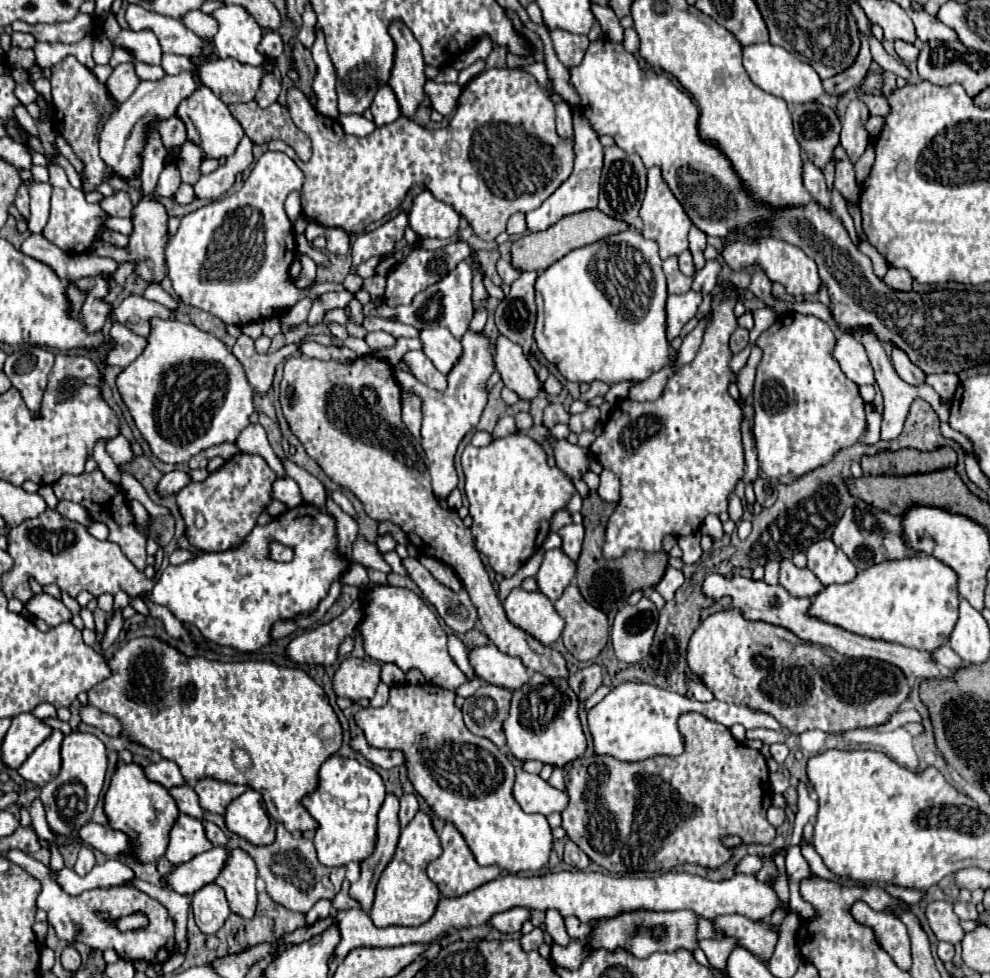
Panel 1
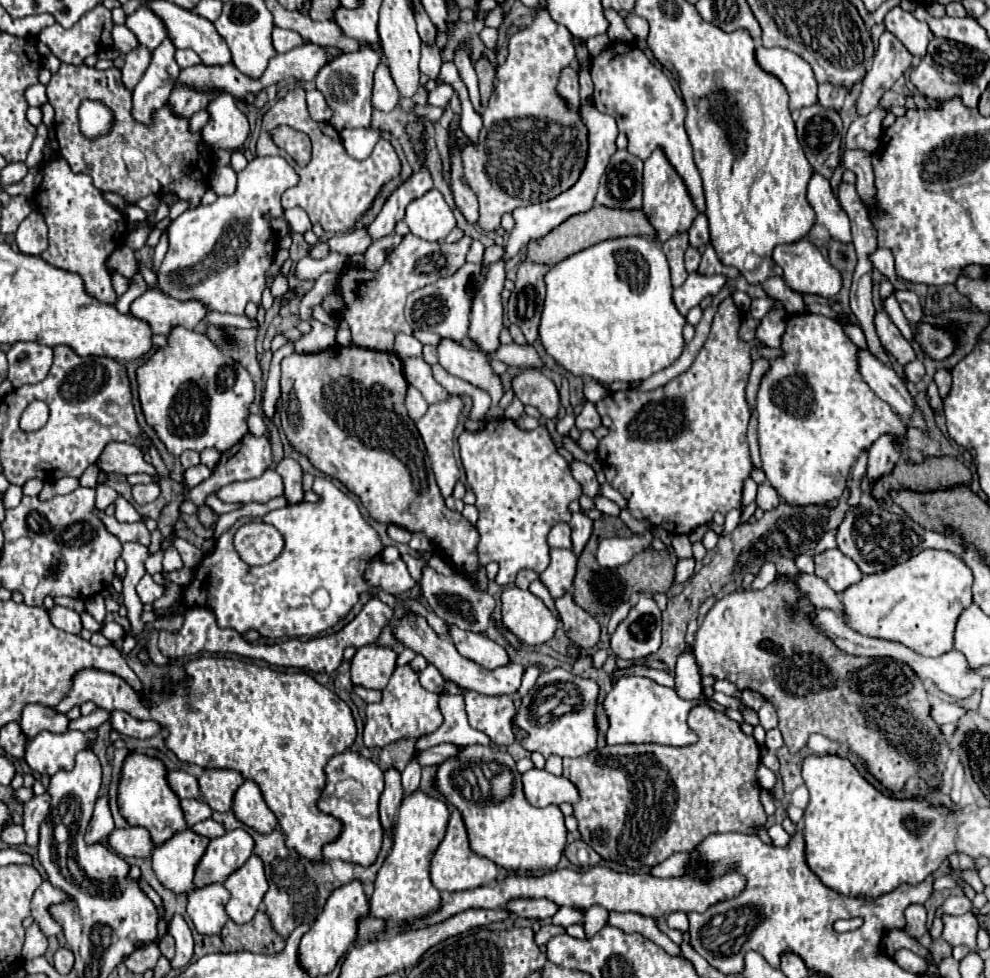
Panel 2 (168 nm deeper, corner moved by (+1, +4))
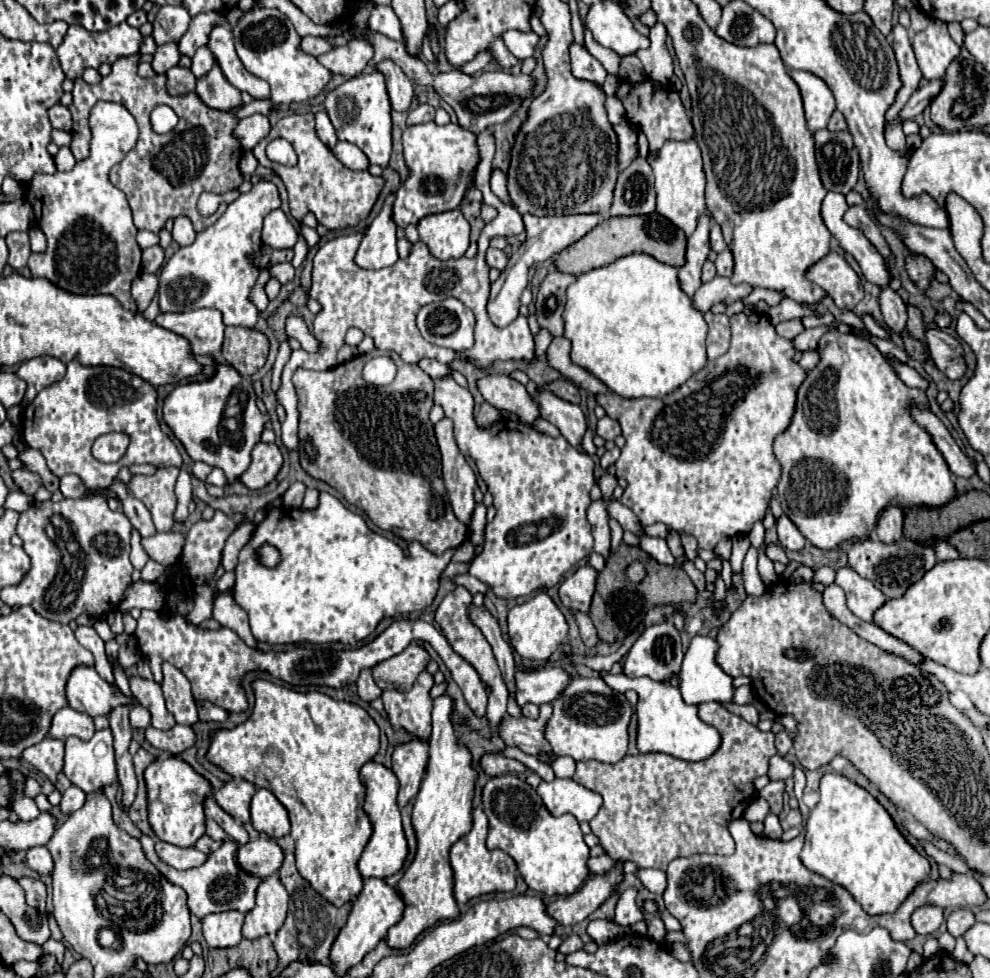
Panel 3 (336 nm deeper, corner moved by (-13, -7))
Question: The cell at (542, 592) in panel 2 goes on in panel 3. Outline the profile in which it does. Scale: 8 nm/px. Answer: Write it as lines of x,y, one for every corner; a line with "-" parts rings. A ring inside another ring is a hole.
610,672
600,673
604,681
616,692
628,690
638,692
636,716
638,716
638,750
640,752
664,752
686,762
702,762
710,758
720,746
720,734
714,726
698,718
698,706
684,704
680,690
676,686
648,680
648,678
628,678
623,673
613,675

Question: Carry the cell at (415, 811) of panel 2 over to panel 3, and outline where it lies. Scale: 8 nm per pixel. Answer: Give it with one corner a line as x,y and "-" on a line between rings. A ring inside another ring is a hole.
448,694
438,696
434,700
430,760
412,810
412,824
418,836
418,852
414,862
408,866
402,880
398,882
398,888
406,902
404,916
394,928
390,928
386,940
388,946
394,950
406,950
424,930
432,928
436,922
458,918
458,904
452,892
454,878
448,852
450,846
472,828
472,798
474,784
478,780
478,768
472,762
468,746
458,742
458,734
452,724
454,712
454,700

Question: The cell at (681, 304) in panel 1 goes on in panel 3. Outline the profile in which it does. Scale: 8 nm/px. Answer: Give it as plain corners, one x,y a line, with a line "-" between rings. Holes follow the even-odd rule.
716,276
714,280
702,284
698,288
698,292
694,294
694,304
696,308
704,314
708,312
716,302
724,302
724,304
732,304
736,300
742,300
746,298
748,294
752,292
752,286
750,284
738,284
734,286
730,282
730,278
724,278
724,276

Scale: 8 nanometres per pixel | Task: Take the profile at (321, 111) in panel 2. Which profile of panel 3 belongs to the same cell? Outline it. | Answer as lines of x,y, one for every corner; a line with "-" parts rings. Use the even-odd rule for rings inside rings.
318,112
318,114
316,114
316,134
320,136
320,140
322,140
330,150
332,150
334,144
338,142
336,132
334,132
334,128
332,128
332,124
330,124
330,120
328,120
328,116
326,116
326,112

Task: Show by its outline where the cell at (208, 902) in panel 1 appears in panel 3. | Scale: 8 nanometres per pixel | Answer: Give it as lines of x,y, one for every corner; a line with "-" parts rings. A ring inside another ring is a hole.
236,910
208,914
202,920
204,938
212,948
232,948
242,940
242,932
240,932
242,924
244,924
244,914

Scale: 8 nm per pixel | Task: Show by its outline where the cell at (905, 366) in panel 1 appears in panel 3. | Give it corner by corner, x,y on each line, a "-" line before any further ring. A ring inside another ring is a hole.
886,286
886,288
880,288
878,300
880,300
880,310
882,310
884,322
892,328
892,332
900,334
900,332
906,328
906,320
908,320
906,304
904,304
902,298
900,298
892,288
888,288
888,286

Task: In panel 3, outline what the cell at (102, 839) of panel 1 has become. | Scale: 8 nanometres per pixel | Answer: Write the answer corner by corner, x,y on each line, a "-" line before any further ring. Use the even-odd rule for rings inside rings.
156,840
156,852
160,856
160,860
164,860
166,864
170,864
176,870
188,870
188,868
196,868
200,864
204,864
204,860
208,858
206,852
200,852
196,848
180,848
162,840

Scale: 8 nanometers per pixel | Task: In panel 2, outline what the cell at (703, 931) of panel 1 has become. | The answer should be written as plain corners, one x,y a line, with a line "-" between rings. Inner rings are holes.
670,913
668,915
668,927
678,929
682,933
688,933
688,915
686,913

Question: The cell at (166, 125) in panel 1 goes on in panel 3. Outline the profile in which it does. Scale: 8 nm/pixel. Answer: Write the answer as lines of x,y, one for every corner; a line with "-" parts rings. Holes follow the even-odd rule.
214,64
214,68
208,74
198,78
196,92
204,100
206,106
216,108
216,110
230,110
230,108
242,106
240,90
234,88
232,84
228,84
228,80
220,72
218,64

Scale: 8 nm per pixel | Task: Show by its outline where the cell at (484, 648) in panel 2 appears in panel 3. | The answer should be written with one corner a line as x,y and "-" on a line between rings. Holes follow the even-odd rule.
456,586
454,592
446,594
446,598
442,600
442,604
436,610
436,624
440,626
440,630
444,632
446,640
450,642
452,650
456,654
460,654
468,664
472,664
476,668
476,672
480,674
482,682
490,688
490,698
488,698
488,710
486,710
486,718
488,718
488,726
490,732
496,734
496,728
500,726
500,720
507,714
508,691
500,670
496,668
496,660
492,656
492,648
488,644
488,640
484,640
484,634
480,632
480,628
476,628
472,624
472,620
468,620
468,608
472,604
472,596
468,594
468,590
464,586

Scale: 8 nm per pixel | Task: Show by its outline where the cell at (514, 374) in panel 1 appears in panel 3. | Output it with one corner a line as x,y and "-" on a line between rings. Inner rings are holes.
550,390
538,392
536,400
540,404
540,414
544,420
548,420
550,424
558,426
558,430
562,432
562,436
576,448
582,444
584,432
588,428
584,412
580,410
580,406
570,404
566,400
560,400
558,396
554,396

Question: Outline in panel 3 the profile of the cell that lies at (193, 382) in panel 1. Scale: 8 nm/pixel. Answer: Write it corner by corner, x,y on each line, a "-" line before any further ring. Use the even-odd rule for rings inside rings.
218,362
218,372
208,382
192,382
192,384
178,384
164,402
164,420
176,434
176,438
184,444
186,452
192,460
202,460
212,468
222,468
226,474
228,484
234,484
250,464
250,452
260,442
260,434
264,422
268,420
256,406
256,394
252,388
250,378
242,378
232,366

